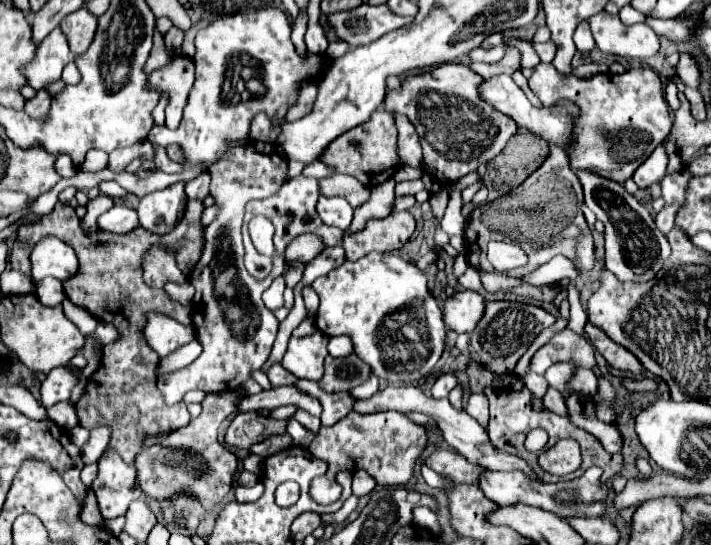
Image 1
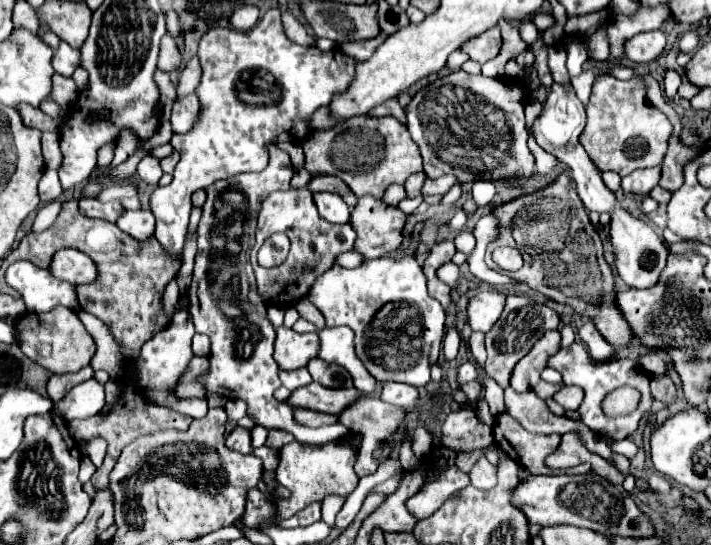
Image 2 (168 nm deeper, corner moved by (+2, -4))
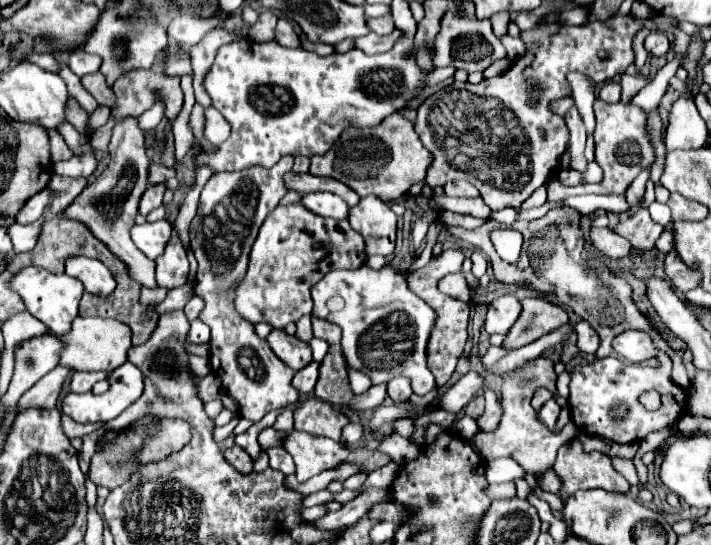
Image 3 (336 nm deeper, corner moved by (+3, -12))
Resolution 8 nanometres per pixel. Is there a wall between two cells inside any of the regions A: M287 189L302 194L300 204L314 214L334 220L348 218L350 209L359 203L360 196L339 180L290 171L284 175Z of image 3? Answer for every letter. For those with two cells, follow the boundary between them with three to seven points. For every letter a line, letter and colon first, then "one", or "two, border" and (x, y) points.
A: two, border (302, 195), (314, 191), (331, 191), (336, 193), (349, 209)

